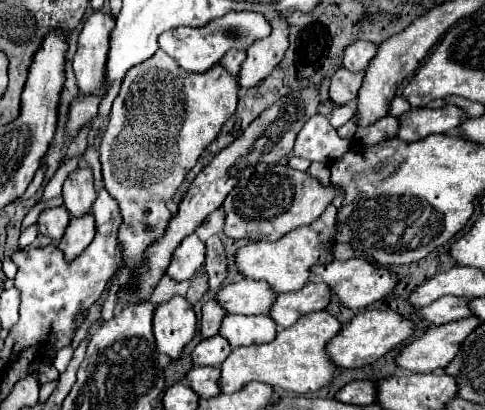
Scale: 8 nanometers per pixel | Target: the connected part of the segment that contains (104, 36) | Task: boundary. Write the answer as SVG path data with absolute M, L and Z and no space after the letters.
M94 12L78 38L78 50L74 54L74 74L82 96L102 96L106 82L106 60L110 50L110 32L114 30L114 18L104 12Z

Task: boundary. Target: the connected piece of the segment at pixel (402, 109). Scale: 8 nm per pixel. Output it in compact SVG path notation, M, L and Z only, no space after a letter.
M396 96L390 104L388 115L399 117L410 109L410 104L402 96Z

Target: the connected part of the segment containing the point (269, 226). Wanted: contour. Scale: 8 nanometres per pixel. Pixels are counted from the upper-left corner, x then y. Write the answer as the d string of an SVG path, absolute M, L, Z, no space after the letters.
M272 164L264 174L254 174L252 178L240 180L228 194L224 200L224 232L236 240L278 240L284 234L300 226L310 226L318 220L336 194L338 190L334 184L322 184L310 172L298 172L284 164Z

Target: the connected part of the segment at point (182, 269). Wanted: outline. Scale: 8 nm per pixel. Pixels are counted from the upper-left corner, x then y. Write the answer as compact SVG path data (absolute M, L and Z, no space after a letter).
M190 234L188 238L184 238L182 244L176 248L172 262L166 270L168 276L178 282L194 278L196 270L204 264L204 256L206 256L204 248L206 248L204 242L196 234Z

